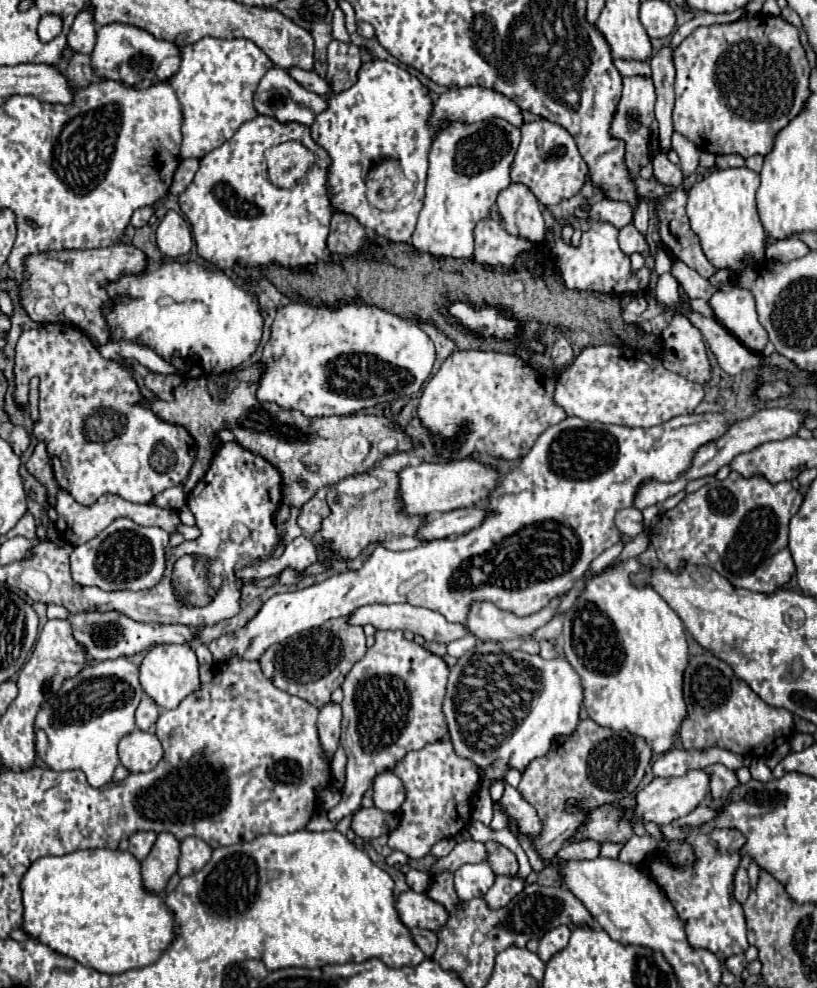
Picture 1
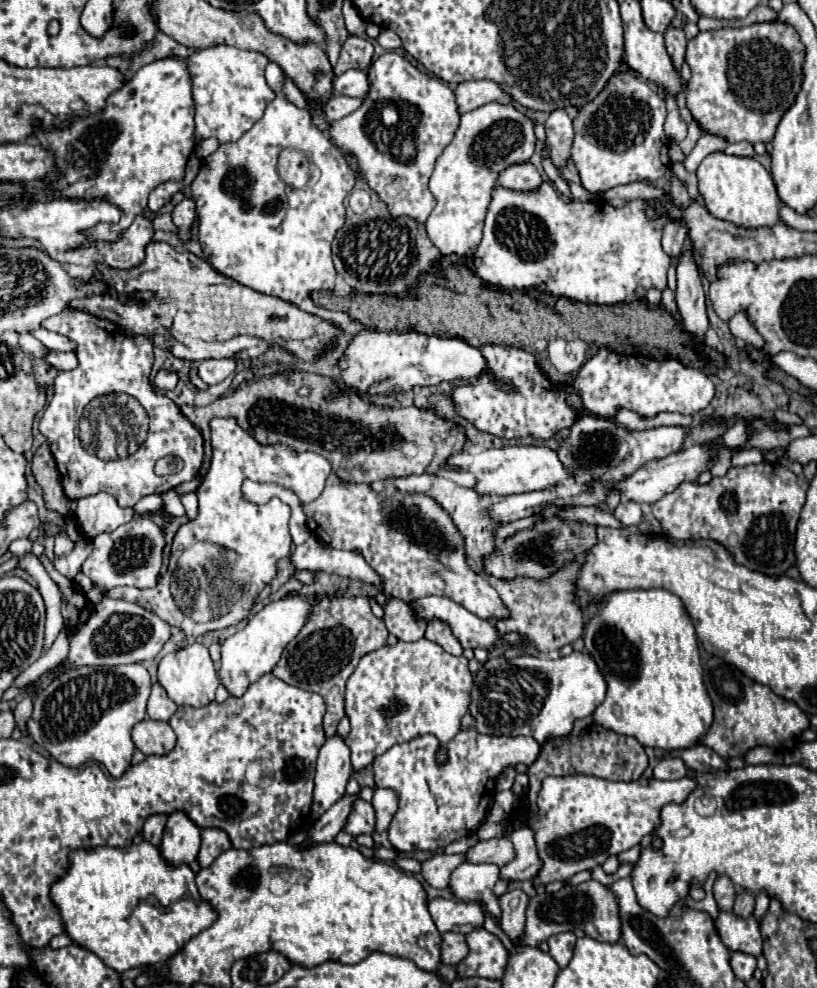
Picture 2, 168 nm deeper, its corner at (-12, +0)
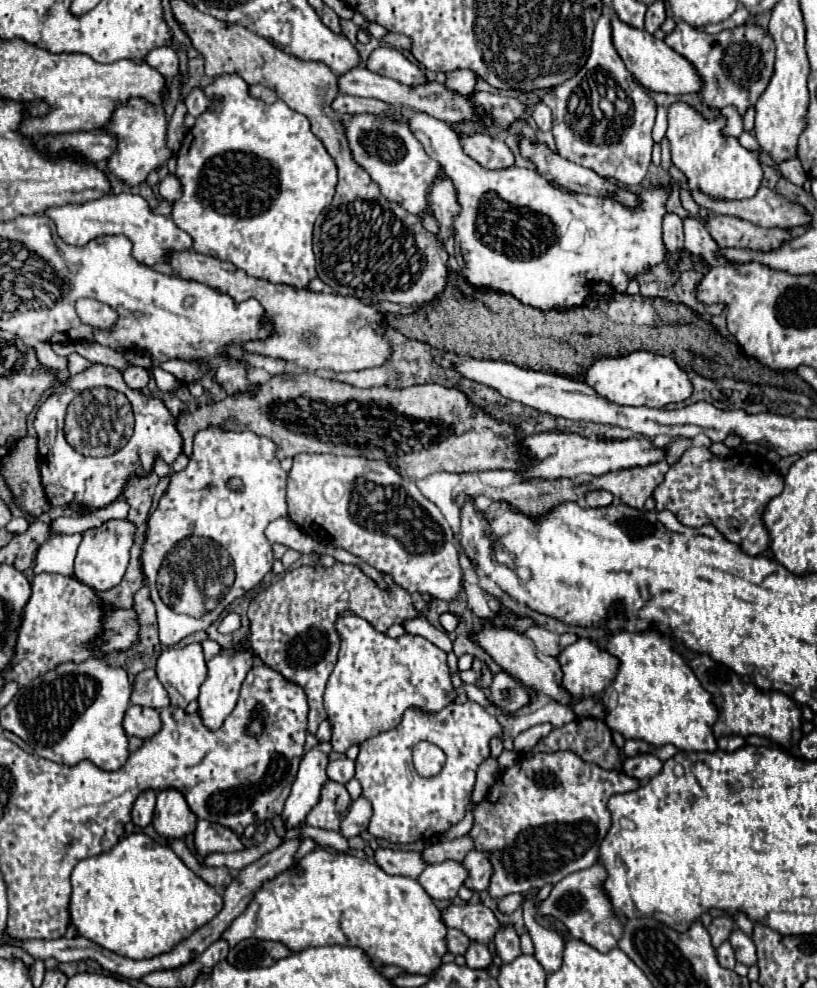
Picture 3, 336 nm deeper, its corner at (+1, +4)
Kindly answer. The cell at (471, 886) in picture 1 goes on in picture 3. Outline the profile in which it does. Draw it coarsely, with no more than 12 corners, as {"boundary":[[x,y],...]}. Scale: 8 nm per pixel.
{"boundary":[[429,864],[417,882],[433,900],[453,900],[467,870]]}

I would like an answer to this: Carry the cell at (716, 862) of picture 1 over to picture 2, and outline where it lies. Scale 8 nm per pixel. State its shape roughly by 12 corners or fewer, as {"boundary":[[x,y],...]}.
{"boundary":[[720,910],[718,936],[732,952],[760,956],[762,938],[754,916]]}

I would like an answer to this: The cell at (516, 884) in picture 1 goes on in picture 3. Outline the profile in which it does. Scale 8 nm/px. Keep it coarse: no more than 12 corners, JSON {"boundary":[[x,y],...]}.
{"boundary":[[513,926],[495,936],[499,958],[507,964],[521,956],[519,936]]}

